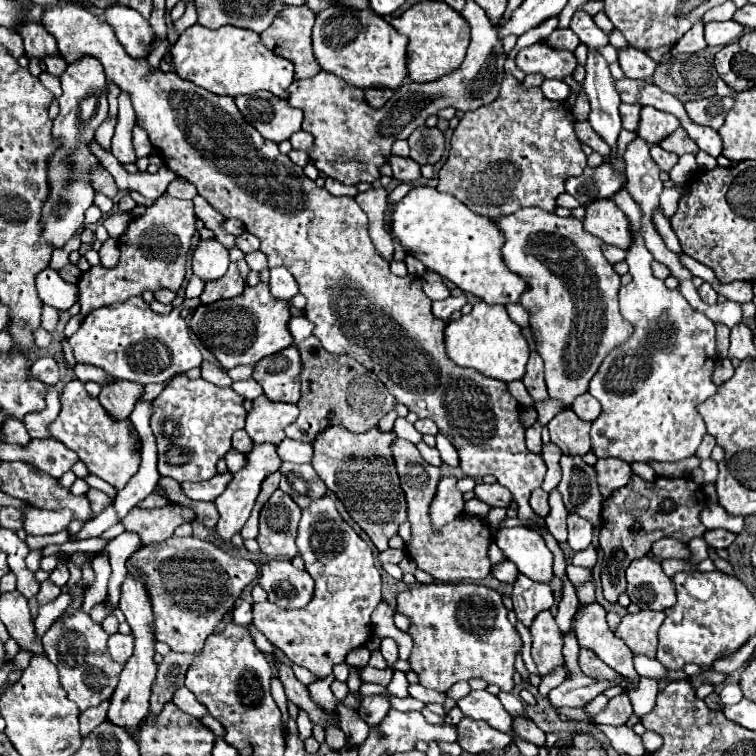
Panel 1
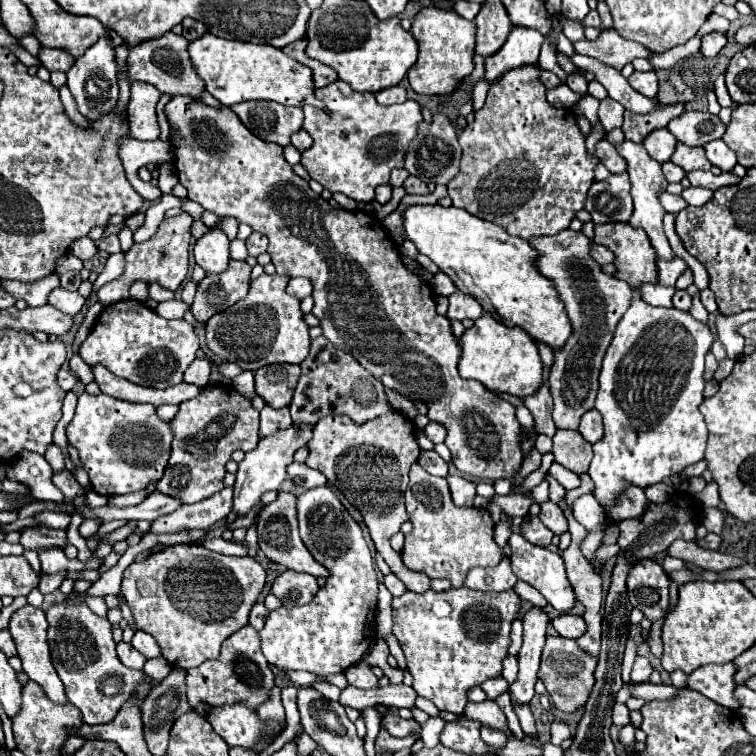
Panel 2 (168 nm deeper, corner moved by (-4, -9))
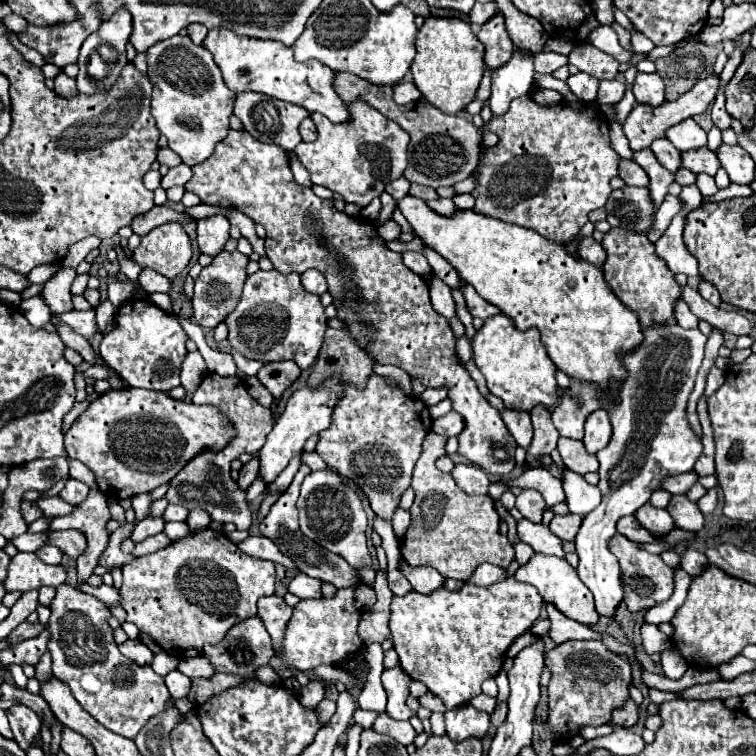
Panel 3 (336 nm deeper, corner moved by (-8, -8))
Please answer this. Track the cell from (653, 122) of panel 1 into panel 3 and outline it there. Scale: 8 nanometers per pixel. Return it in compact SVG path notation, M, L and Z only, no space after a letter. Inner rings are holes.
M662 137L662 139L656 139L656 143L652 143L652 151L654 151L656 159L658 159L672 175L682 167L680 151L676 151L676 147L672 147L672 143L668 143L664 137Z

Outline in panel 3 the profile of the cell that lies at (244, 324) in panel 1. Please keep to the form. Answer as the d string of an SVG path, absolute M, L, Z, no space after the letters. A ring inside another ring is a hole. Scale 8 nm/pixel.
M272 269L258 271L246 279L242 299L228 315L226 325L230 329L230 347L244 357L258 361L292 359L302 371L306 371L318 357L324 331L328 329L328 317L324 315L320 295L304 291L298 273L282 275Z

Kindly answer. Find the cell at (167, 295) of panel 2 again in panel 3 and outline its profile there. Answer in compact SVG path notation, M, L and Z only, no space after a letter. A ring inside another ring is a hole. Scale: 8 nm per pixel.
M142 269L138 283L148 293L166 293L170 289L170 281L164 275L156 273L154 269Z

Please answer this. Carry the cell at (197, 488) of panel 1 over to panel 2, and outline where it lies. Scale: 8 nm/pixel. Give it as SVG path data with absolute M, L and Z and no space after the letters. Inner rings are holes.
M152 492L142 504L132 506L132 508L110 508L110 506L102 506L96 510L90 508L82 508L82 516L84 518L98 518L98 520L156 520L162 514L174 512L182 502L178 498L170 498L166 494L160 492Z

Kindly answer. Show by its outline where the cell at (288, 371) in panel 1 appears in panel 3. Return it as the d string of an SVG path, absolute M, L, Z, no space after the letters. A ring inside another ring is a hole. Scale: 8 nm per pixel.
M272 361L258 371L260 383L274 395L274 399L278 399L298 379L298 375L300 369L292 361Z

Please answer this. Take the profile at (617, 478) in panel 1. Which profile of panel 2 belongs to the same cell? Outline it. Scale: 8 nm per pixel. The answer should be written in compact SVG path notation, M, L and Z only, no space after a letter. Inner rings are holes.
M628 486L620 496L618 496L618 504L614 502L612 508L608 510L608 516L616 522L626 520L626 518L636 518L638 514L644 512L648 500L644 496L644 490L638 486Z

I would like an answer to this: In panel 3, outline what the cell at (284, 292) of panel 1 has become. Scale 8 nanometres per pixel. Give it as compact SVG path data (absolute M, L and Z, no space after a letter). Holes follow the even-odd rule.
M308 269L306 273L302 273L302 285L306 291L316 293L316 295L322 295L328 291L326 277L318 269Z

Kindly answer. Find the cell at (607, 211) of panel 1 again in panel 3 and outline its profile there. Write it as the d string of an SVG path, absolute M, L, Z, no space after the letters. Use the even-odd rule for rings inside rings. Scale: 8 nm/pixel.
M614 227L608 235L604 235L602 247L608 253L606 263L602 265L604 279L614 295L640 315L642 327L674 323L674 303L682 297L682 287L674 281L668 265L656 255L654 245L648 241L648 237L632 235L630 231L620 231Z

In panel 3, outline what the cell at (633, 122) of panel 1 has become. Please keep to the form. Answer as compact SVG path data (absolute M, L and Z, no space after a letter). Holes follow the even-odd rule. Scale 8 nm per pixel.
M710 75L706 77L704 81L696 83L688 93L680 95L680 99L672 101L672 103L662 103L660 107L644 107L644 105L636 105L632 109L632 113L628 115L626 123L622 125L624 127L624 133L630 141L630 149L632 151L640 151L640 149L646 149L652 145L652 141L664 137L664 131L672 125L678 125L680 121L688 119L688 117L694 117L694 115L700 115L704 113L712 101L716 99L716 93L718 93L718 87L720 87L720 77L718 75Z

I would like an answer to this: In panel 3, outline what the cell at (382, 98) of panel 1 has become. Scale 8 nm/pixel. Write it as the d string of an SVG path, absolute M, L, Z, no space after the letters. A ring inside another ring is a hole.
M400 81L400 83L396 83L394 85L394 99L396 99L396 103L400 103L400 105L408 105L408 103L412 103L412 101L418 101L422 97L422 93L418 91L418 87L410 81Z

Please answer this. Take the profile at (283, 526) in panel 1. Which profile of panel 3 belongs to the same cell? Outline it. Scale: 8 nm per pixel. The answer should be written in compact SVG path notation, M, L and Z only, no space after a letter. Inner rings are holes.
M302 464L294 481L290 483L290 487L280 495L280 499L272 505L270 513L266 515L266 519L260 523L260 533L268 539L272 539L278 549L288 555L298 567L302 573L308 573L308 577L316 577L324 583L332 583L336 589L346 589L346 587L354 587L356 581L358 581L358 573L356 569L346 563L340 555L320 547L318 543L312 543L312 539L304 539L304 535L300 533L298 529L298 511L296 511L296 499L298 499L298 489L300 489L300 483L304 481L304 477L310 473L308 466Z

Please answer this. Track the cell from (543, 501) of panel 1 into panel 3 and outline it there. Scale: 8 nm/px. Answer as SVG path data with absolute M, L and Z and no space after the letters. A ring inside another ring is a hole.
M556 515L550 521L548 527L562 541L574 541L574 537L576 537L576 533L580 529L580 523L582 523L582 517L580 515Z

